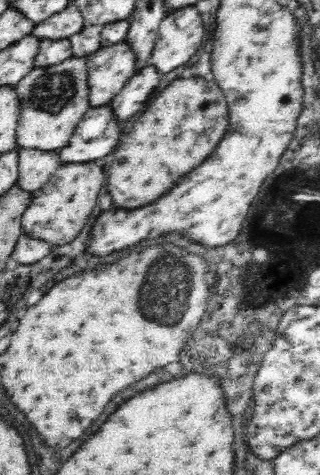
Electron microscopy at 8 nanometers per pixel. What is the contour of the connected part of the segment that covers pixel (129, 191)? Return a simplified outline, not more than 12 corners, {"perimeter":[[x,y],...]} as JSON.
{"perimeter":[[213,78],[173,81],[113,153],[113,207],[155,203],[229,127]]}

